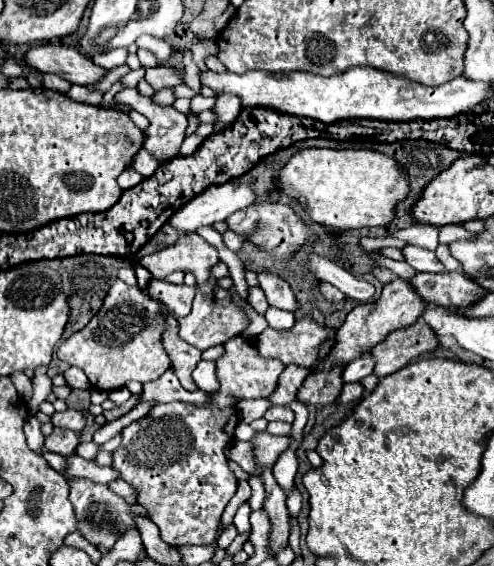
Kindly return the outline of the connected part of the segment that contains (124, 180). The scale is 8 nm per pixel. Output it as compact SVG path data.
M126 168L120 176L118 176L118 184L122 190L128 190L128 188L134 188L136 184L140 184L142 176L134 170L134 168Z

